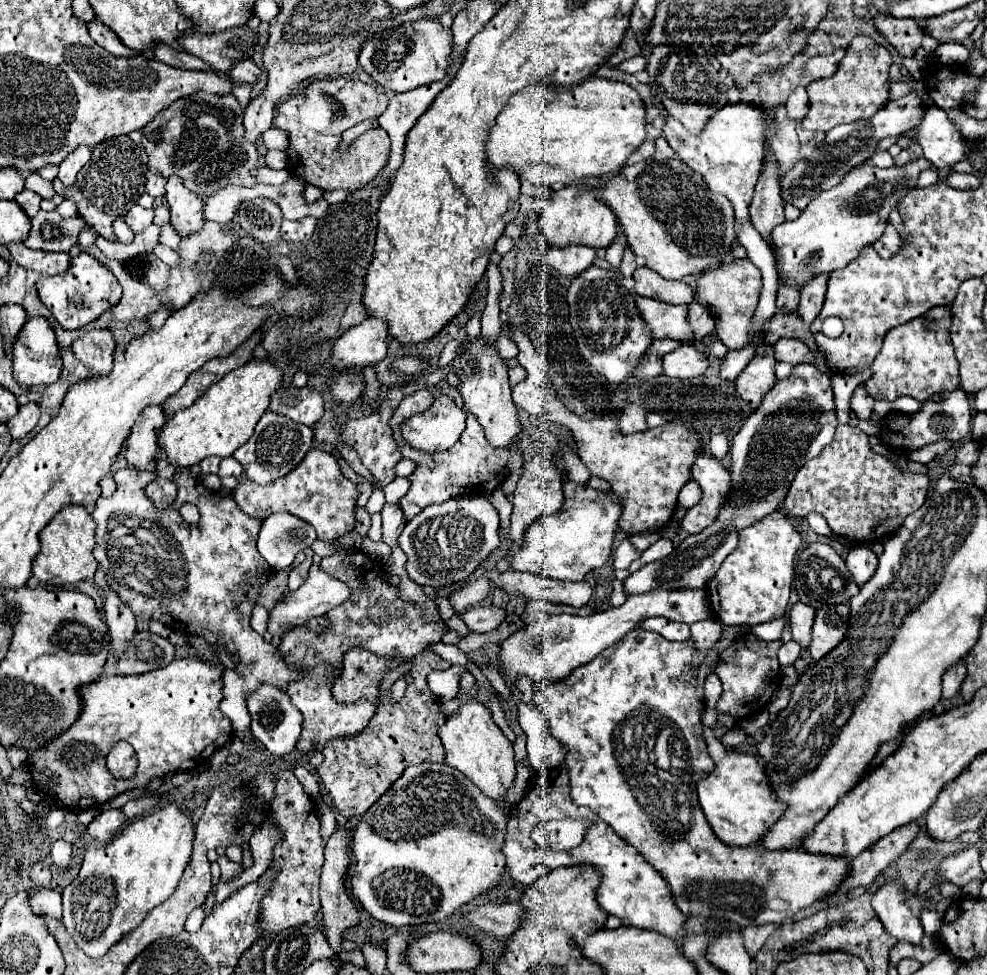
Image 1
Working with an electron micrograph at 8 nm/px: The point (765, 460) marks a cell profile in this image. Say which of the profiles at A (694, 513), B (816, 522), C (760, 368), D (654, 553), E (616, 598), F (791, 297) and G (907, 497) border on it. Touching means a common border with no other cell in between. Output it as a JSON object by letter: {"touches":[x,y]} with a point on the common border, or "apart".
{"A":{"touches":[719,507]},"B":"apart","C":{"touches":[764,396]},"D":{"touches":[654,560]},"E":{"touches":[624,588]},"F":"apart","G":{"touches":[807,461]}}

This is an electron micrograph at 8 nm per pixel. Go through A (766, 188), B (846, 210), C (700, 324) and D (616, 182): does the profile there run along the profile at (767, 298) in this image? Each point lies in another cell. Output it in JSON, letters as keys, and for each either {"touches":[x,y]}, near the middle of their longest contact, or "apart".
{"A":{"touches":[751,199]},"B":{"touches":[774,261]},"C":"apart","D":{"touches":[713,191]}}

